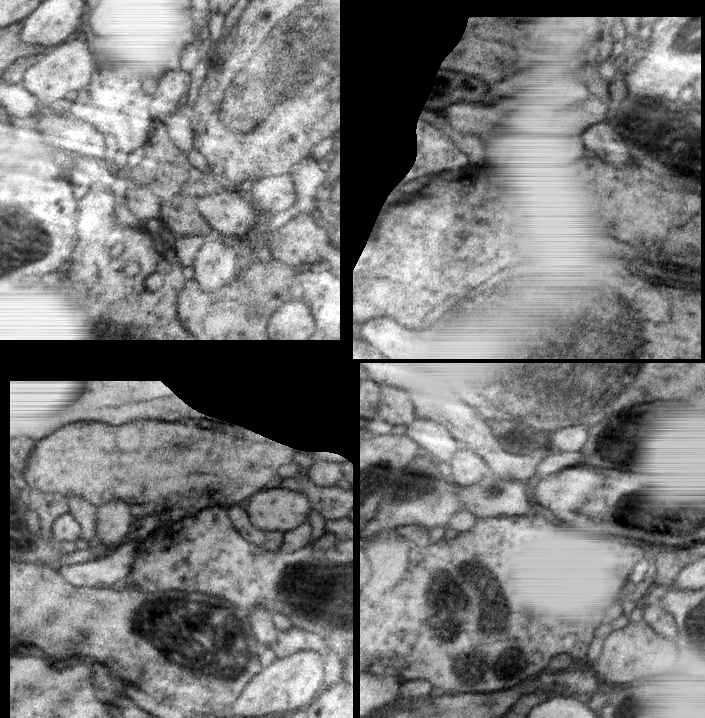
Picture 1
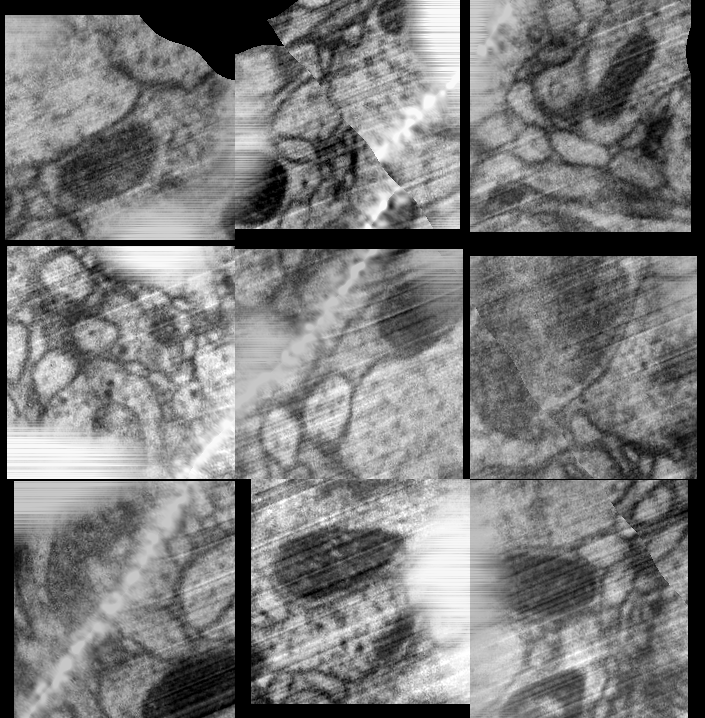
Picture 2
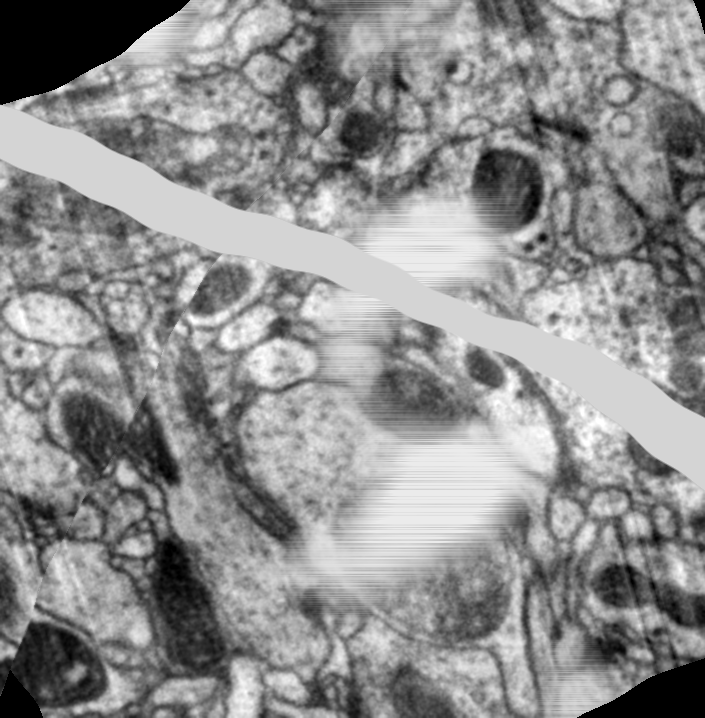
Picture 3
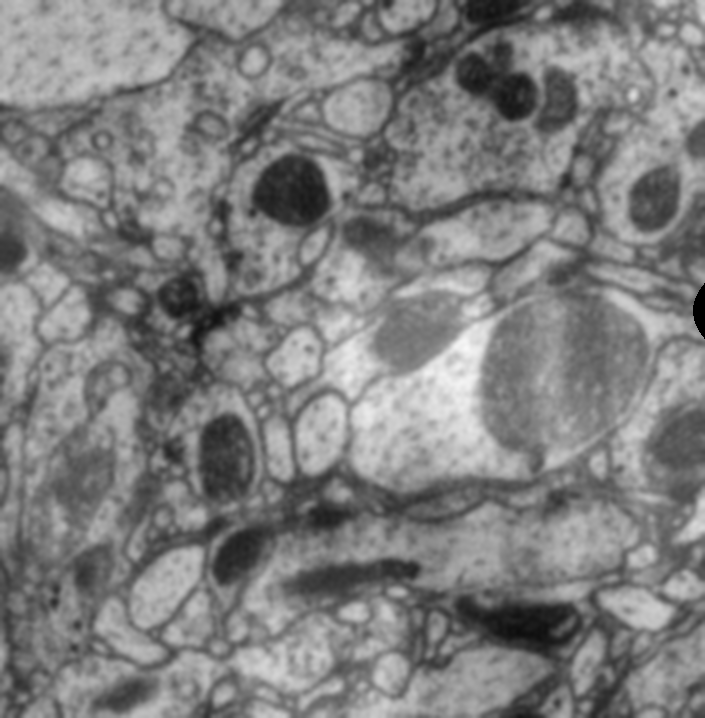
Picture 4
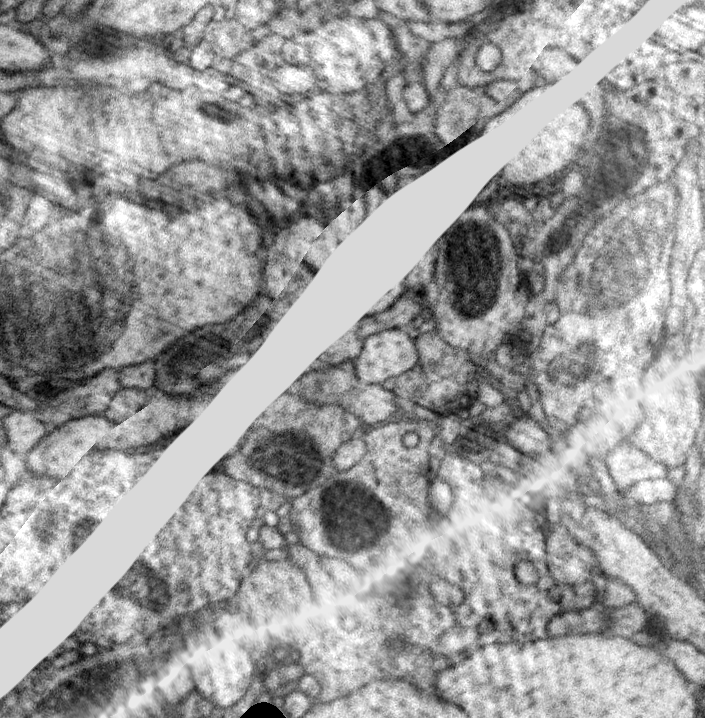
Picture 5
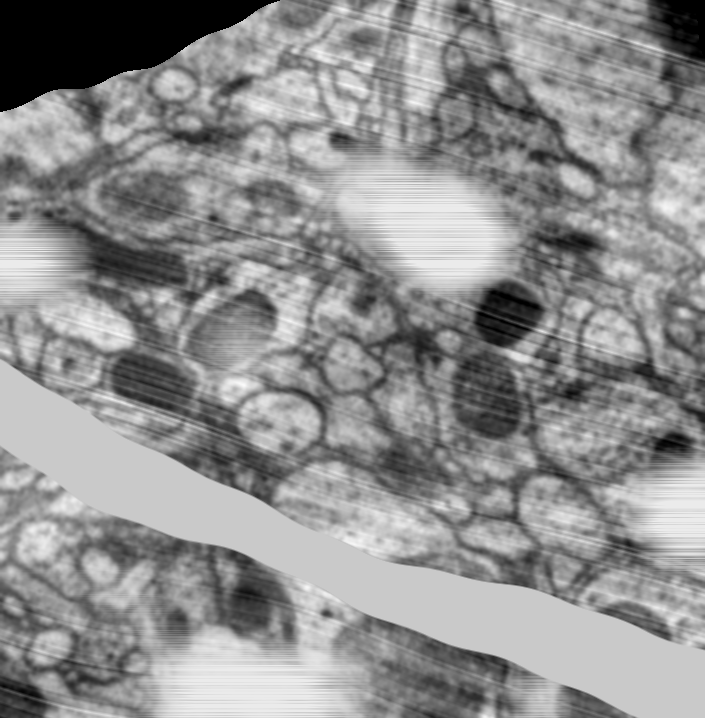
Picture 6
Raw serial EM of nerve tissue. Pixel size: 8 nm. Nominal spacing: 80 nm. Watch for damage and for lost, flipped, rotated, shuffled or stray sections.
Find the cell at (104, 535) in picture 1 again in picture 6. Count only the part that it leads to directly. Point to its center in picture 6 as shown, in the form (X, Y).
(50, 649)

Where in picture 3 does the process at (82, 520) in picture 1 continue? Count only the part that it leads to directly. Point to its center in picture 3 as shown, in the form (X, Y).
(121, 510)

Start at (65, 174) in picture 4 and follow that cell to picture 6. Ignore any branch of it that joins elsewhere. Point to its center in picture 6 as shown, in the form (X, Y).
(455, 119)

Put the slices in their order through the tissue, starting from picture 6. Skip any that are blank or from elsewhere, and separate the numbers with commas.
6, 5, 4, 3, 2, 1

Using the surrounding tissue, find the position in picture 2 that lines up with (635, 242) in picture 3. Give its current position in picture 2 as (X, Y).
(314, 53)

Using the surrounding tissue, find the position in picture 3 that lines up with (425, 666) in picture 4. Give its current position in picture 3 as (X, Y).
(101, 551)

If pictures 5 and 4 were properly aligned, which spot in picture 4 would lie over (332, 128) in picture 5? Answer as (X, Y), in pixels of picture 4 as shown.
(303, 575)

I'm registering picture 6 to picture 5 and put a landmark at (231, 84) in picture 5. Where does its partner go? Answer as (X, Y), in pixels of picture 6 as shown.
(140, 619)

